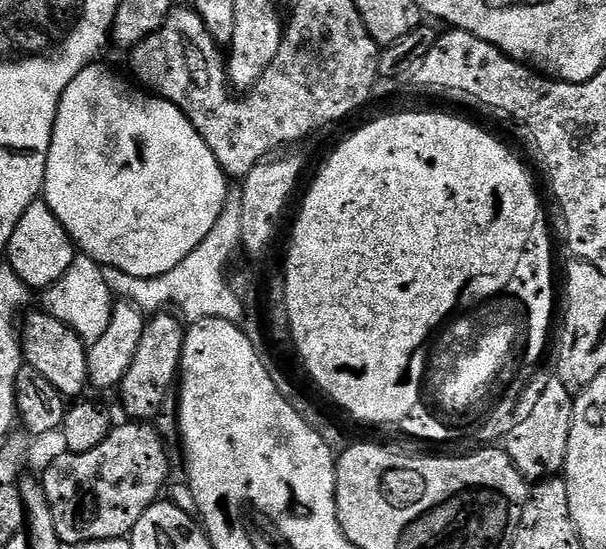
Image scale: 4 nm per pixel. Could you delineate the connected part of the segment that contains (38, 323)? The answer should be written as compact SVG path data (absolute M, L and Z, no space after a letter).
M45 309L31 310L20 323L22 340L22 358L25 366L36 369L63 397L78 395L87 390L90 382L88 361L86 360L87 344L72 329L68 329L56 317L52 317Z

